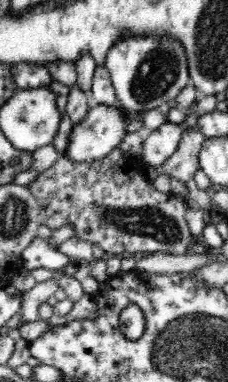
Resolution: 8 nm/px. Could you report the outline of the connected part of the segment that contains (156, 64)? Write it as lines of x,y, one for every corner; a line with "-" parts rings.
130,32
120,36
110,46
104,67
110,72
119,105
138,112
167,106
191,83
186,49
178,38
168,34

